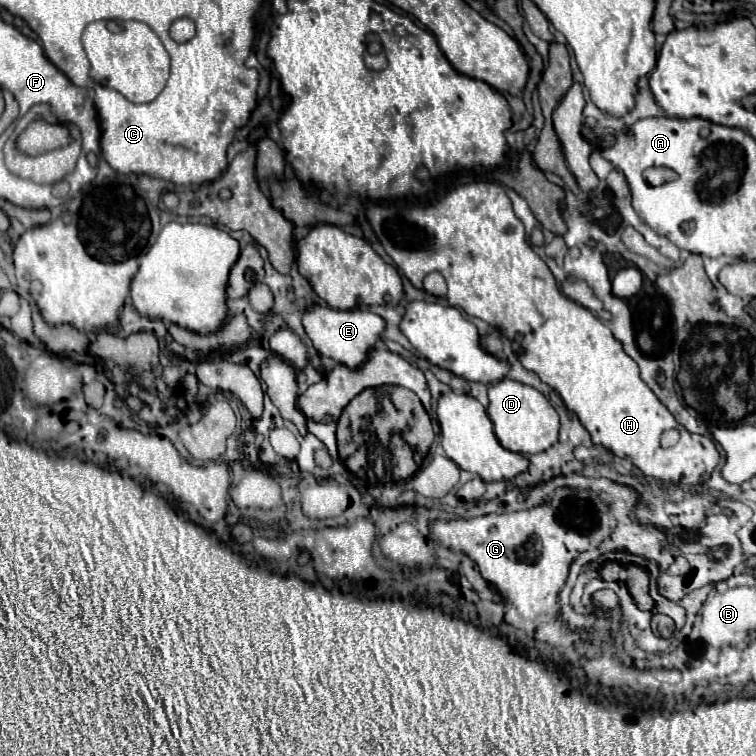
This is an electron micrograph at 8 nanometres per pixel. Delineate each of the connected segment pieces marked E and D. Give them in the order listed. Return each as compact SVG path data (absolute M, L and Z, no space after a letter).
M311 303L303 309L301 323L305 327L307 337L313 341L313 347L323 355L333 359L335 363L347 365L351 369L359 367L371 349L371 345L381 337L385 329L385 321L371 313L371 311L361 311L361 309L349 309L349 311L339 311L331 307L323 307L319 303Z
M501 379L489 385L489 407L487 415L495 427L499 443L515 453L541 453L557 443L559 439L559 415L553 405L533 387L513 379Z

